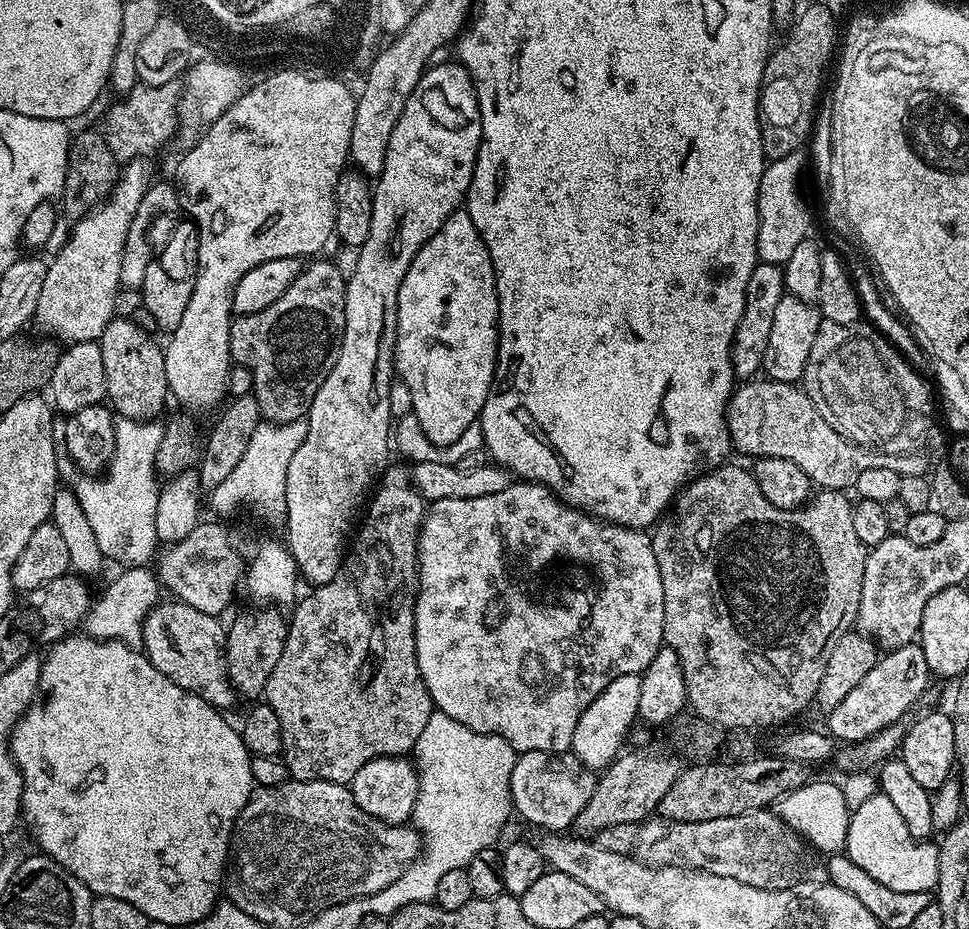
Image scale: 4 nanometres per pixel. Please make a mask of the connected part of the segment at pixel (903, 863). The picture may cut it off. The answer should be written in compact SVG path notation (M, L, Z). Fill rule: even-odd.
M877 794L862 802L862 806L851 809L844 847L846 855L862 866L874 882L882 882L882 886L890 886L890 890L902 890L902 894L931 893L936 887L939 847L935 843L913 838L890 798Z

